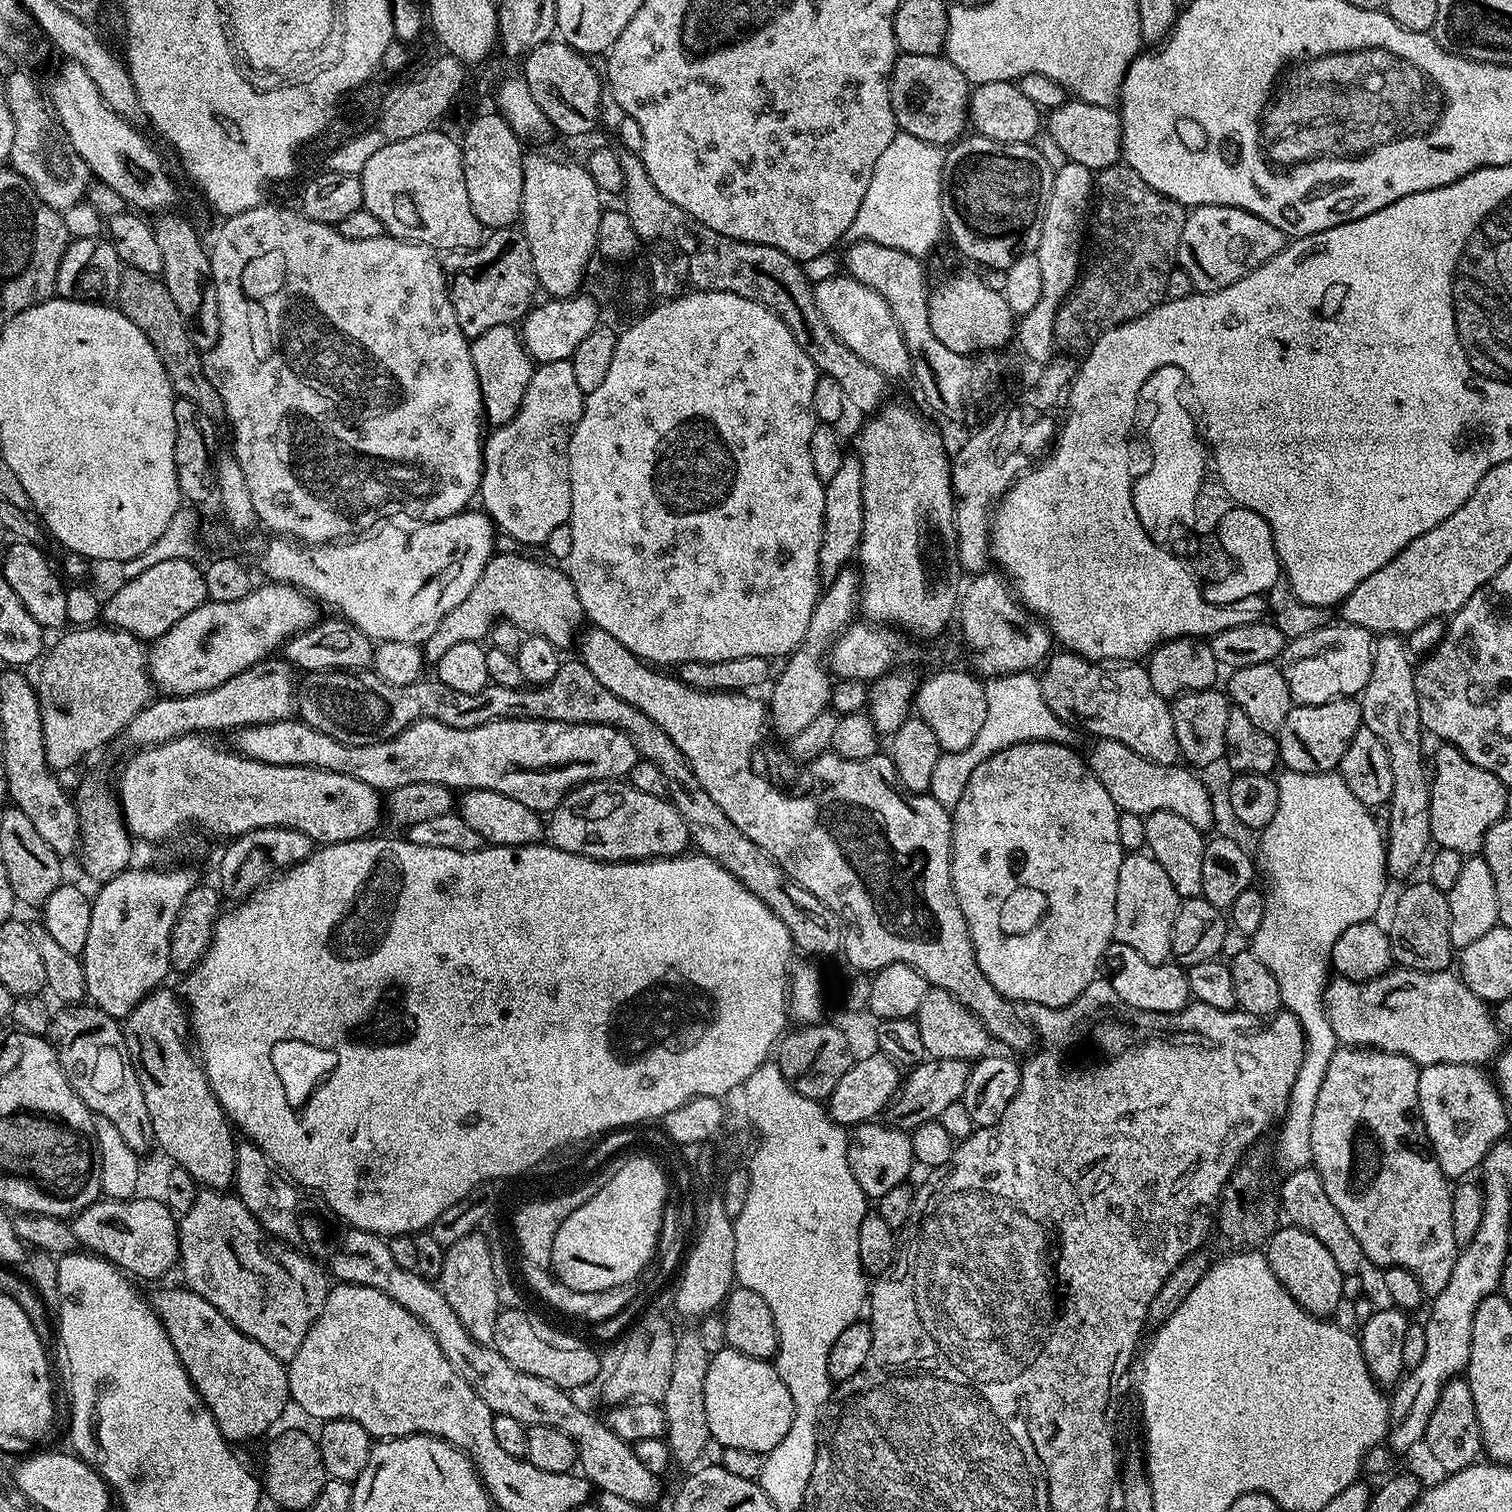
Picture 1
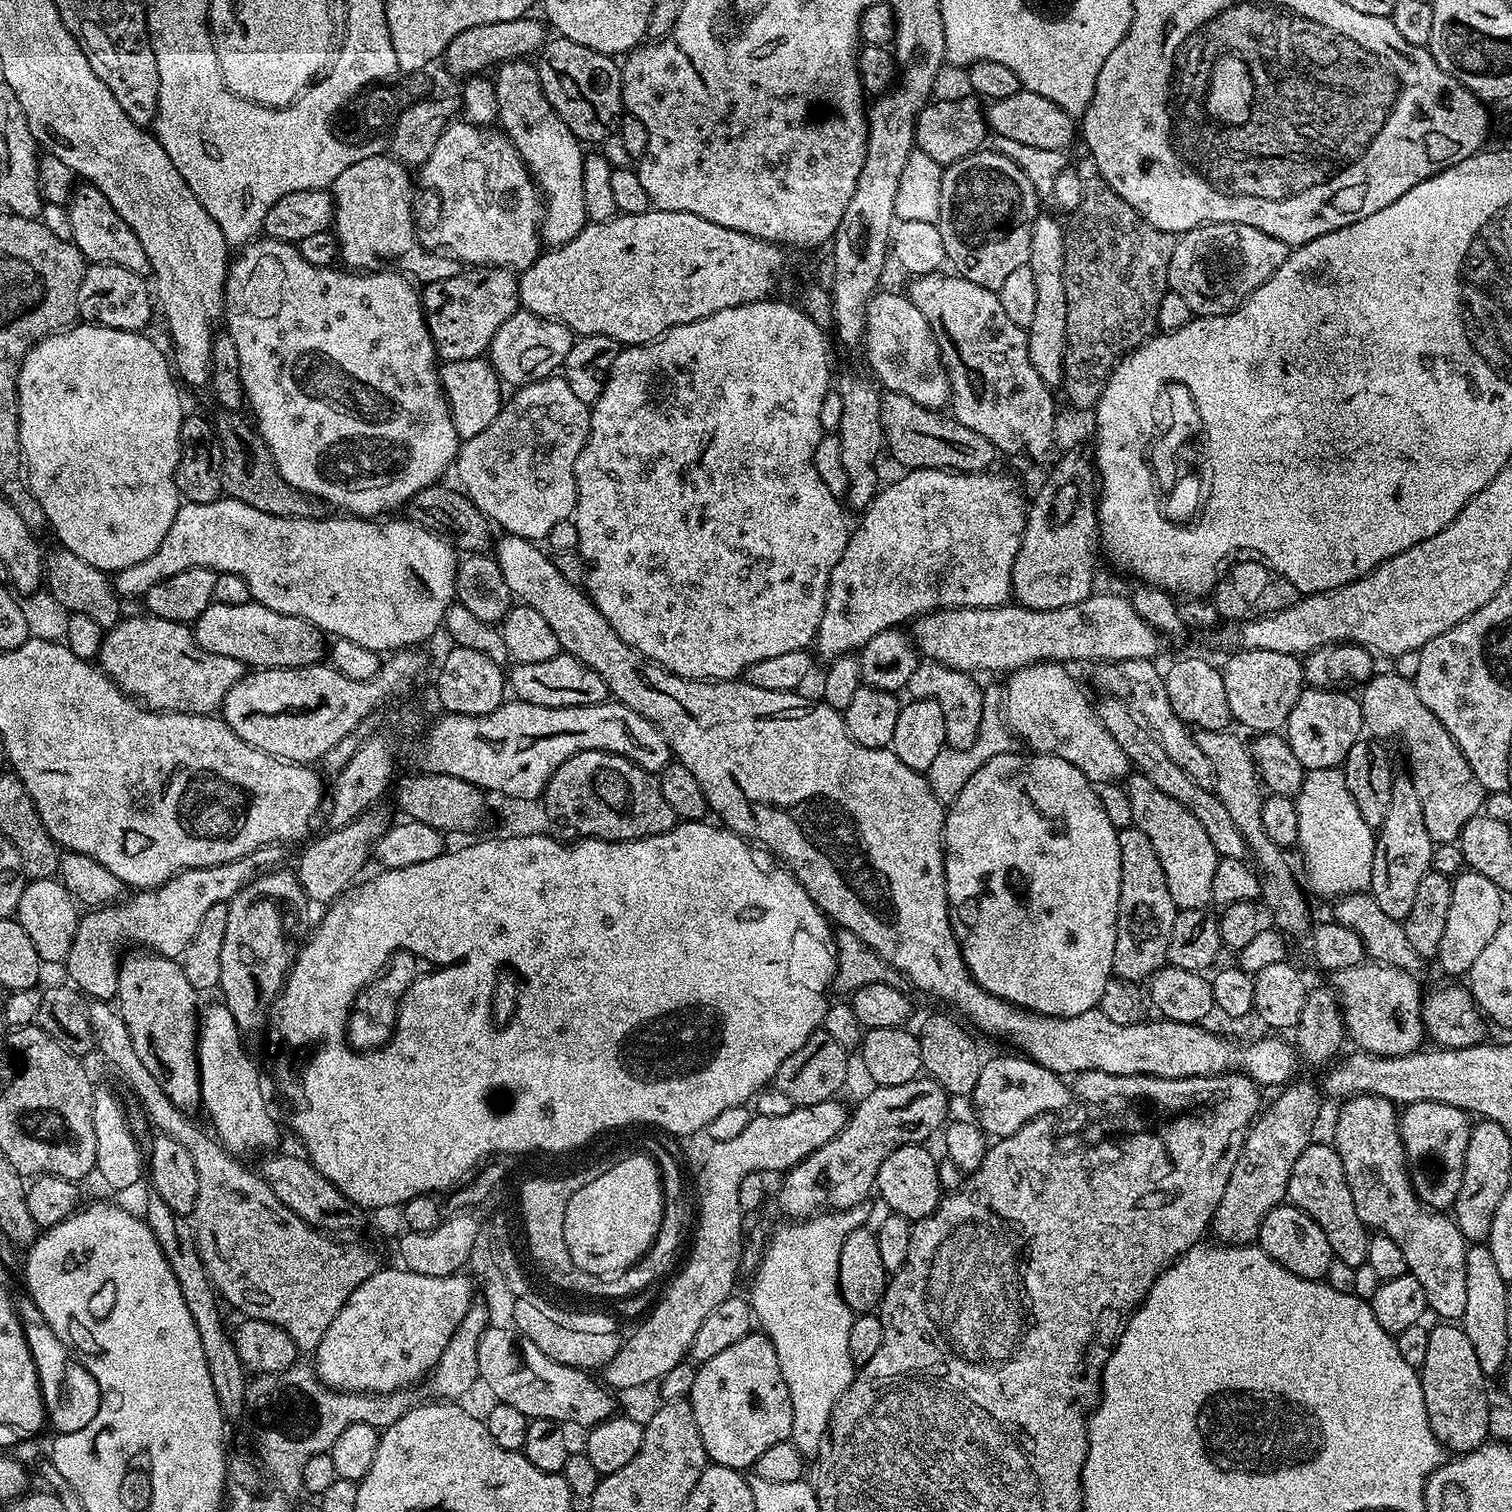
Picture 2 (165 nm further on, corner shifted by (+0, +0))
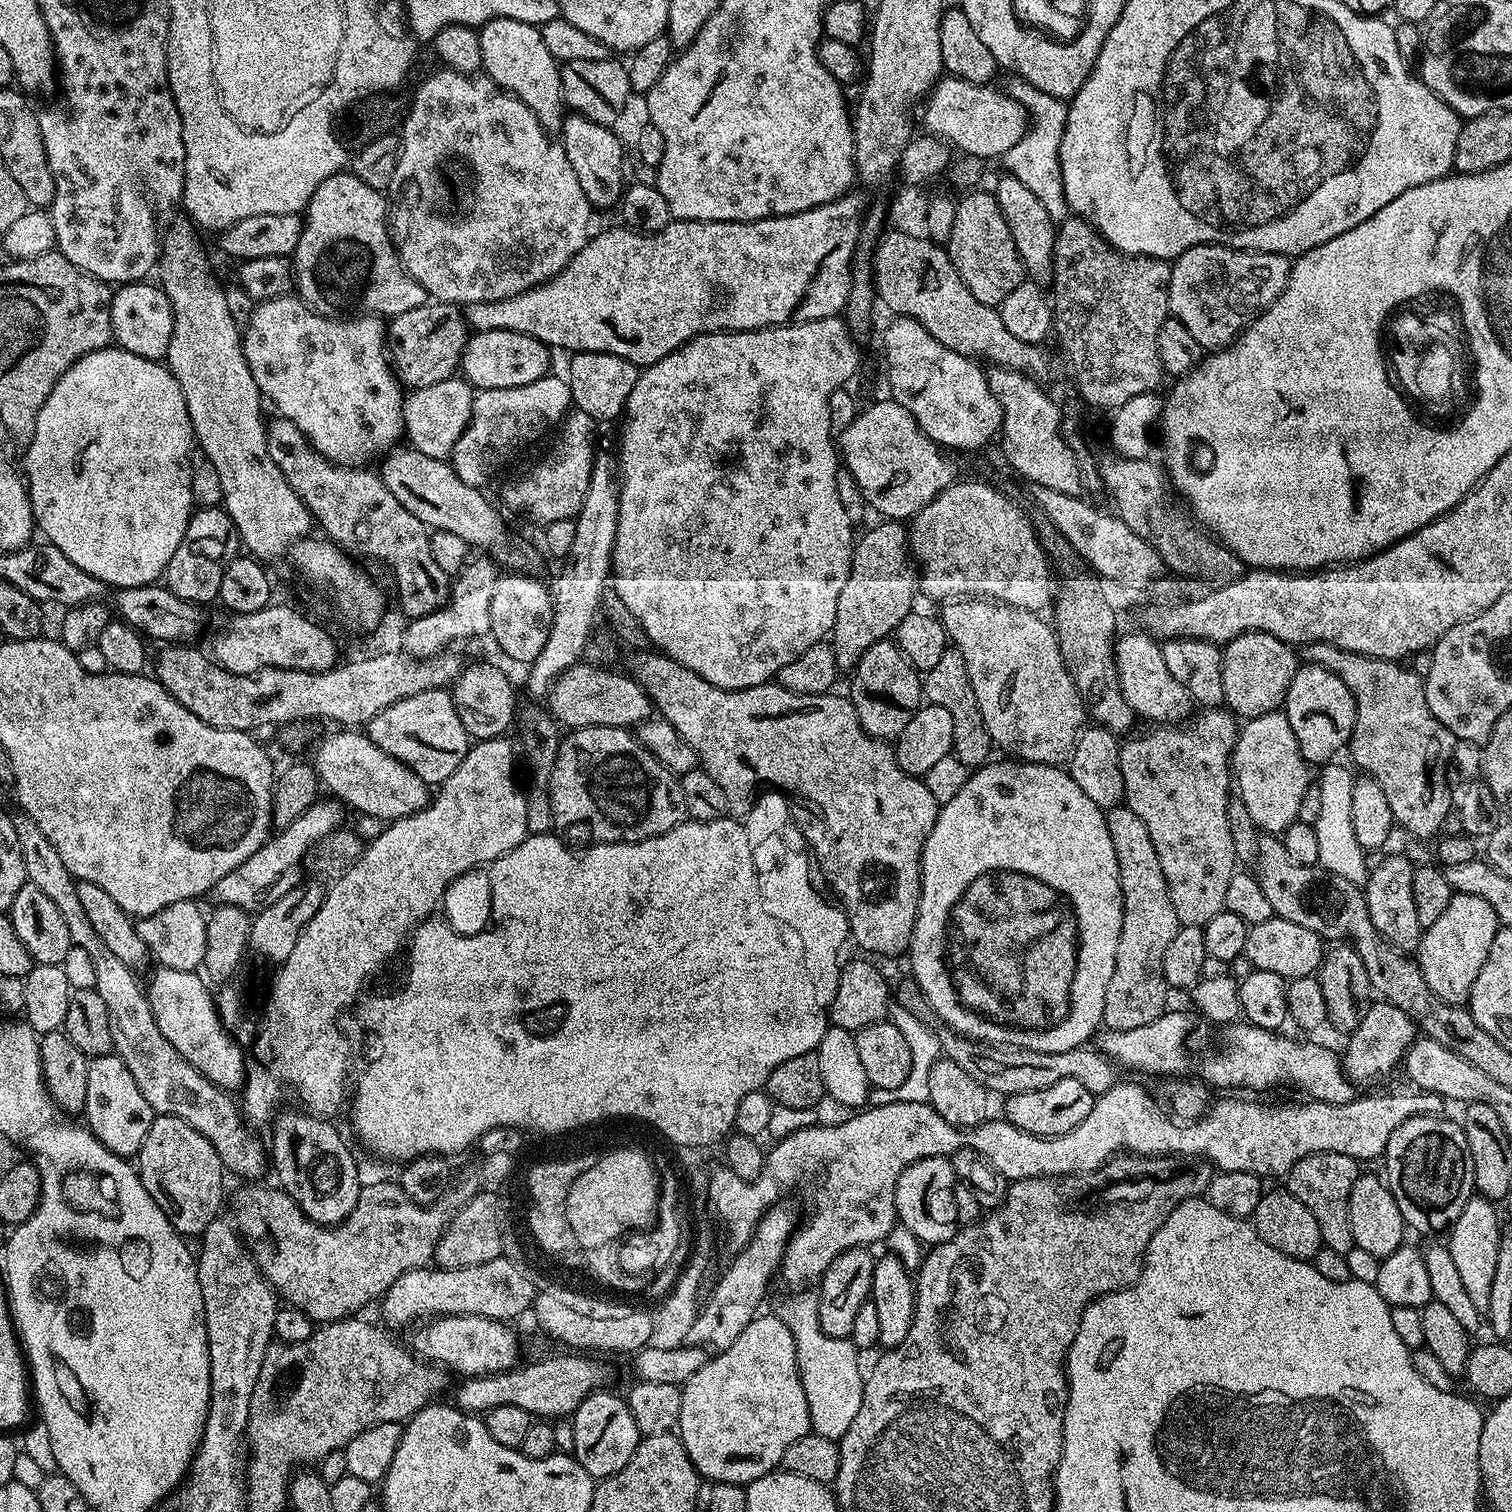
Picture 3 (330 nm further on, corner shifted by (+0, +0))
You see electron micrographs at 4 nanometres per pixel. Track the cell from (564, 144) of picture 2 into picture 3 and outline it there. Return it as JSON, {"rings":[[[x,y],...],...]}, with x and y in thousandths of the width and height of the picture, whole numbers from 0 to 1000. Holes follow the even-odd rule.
{"rings":[[[329,12],[319,17],[317,19],[319,47],[329,58],[343,65],[358,84],[370,86],[374,76],[373,60],[370,56],[371,43],[361,33],[357,21],[355,17],[343,15],[340,12]]]}

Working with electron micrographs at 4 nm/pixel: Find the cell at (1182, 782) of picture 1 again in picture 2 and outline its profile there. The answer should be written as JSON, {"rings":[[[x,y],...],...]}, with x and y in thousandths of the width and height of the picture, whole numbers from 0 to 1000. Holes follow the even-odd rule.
{"rings":[[[701,438],[682,439],[666,448],[667,453],[663,455],[663,473],[667,482],[675,493],[681,492],[683,498],[699,500],[713,507],[724,520],[743,517],[747,511],[745,496],[734,488],[721,463],[720,466],[719,459],[704,442]]]}

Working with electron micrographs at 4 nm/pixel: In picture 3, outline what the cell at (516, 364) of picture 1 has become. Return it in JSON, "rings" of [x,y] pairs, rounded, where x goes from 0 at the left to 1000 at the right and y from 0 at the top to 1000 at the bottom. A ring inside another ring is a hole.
{"rings":[[[300,250],[287,255],[274,257],[267,266],[267,286],[269,293],[284,303],[296,304],[312,278],[313,257],[309,251]]]}

